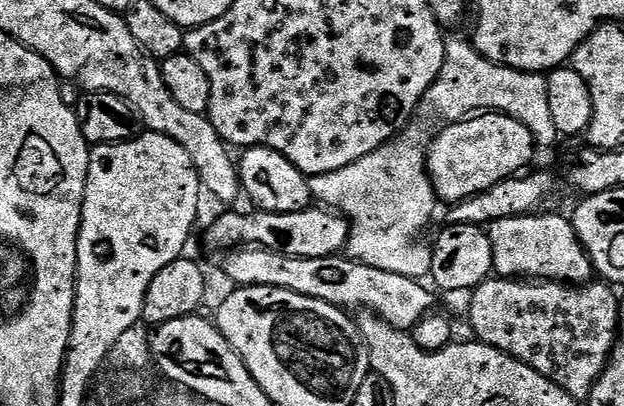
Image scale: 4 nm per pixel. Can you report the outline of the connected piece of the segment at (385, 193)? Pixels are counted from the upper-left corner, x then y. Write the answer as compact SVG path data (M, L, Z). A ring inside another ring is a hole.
M448 38L446 45L447 52L439 78L419 102L418 114L395 138L378 147L373 153L353 161L353 165L345 165L345 169L337 169L333 173L325 173L310 180L312 196L318 202L320 199L323 202L320 204L324 208L334 209L351 224L351 236L347 238L345 248L350 258L373 269L385 269L389 273L401 273L405 277L417 280L422 280L431 274L433 251L419 238L435 215L437 196L435 187L431 184L431 176L428 174L428 152L441 125L462 123L464 119L472 118L476 113L502 113L521 121L521 125L529 128L540 148L551 147L561 139L557 125L553 125L553 112L549 107L549 89L547 80L542 74L519 71L515 67L504 67L502 63L494 63L468 40L466 43L463 39Z

